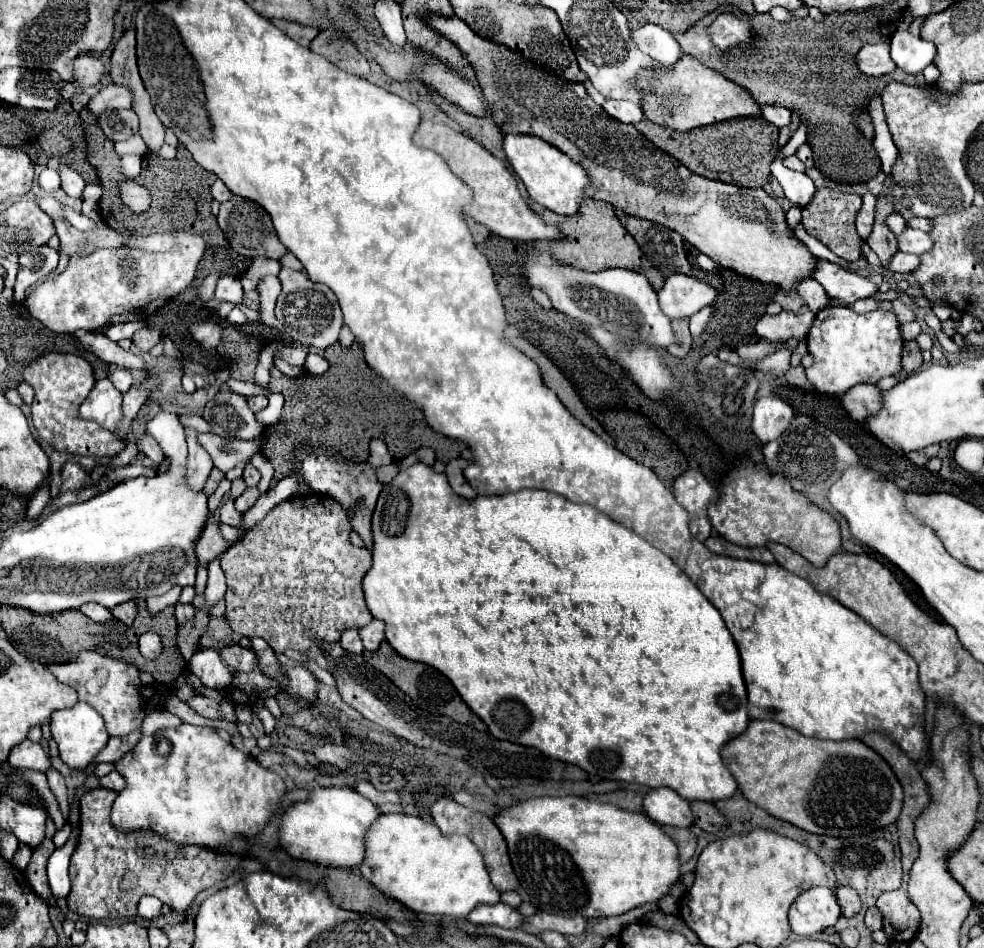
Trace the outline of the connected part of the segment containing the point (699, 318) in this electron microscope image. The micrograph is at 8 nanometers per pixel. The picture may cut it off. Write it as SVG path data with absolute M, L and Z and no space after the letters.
M704 307L700 313L692 315L692 319L690 319L690 333L692 333L694 343L700 343L700 337L702 337L702 333L704 333L706 325L708 325L708 319L710 319L712 311L714 311L712 307Z

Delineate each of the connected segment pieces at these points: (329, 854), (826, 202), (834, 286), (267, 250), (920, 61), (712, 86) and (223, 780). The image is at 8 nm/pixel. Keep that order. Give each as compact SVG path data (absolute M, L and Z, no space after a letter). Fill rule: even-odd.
M316 787L308 801L294 803L284 813L280 823L280 845L296 859L312 859L316 863L334 867L358 867L366 855L366 831L372 827L374 821L378 821L380 815L380 809L372 801L358 795L350 787Z
M820 187L814 195L814 199L810 201L810 205L806 205L802 209L802 225L808 231L808 235L816 237L818 241L822 241L832 253L836 253L838 257L846 259L846 261L858 261L862 255L862 239L858 237L856 229L854 229L854 219L858 215L862 207L860 195L856 193L842 193L836 191L832 187Z
M820 261L818 269L812 275L830 297L838 297L846 303L854 303L856 299L868 299L878 295L878 287L866 277L846 271L840 265L830 261Z
M232 195L232 199L224 201L220 205L220 213L218 213L218 225L224 231L230 247L244 257L270 257L270 259L280 259L286 249L284 245L278 241L274 229L272 229L272 221L270 215L254 201L244 199L240 195Z
M898 29L890 39L890 57L902 71L910 75L922 73L936 55L936 47L916 35L912 35L908 29Z
M684 55L680 63L676 63L666 73L642 71L638 85L644 91L652 91L650 95L644 97L644 105L642 105L646 119L660 123L662 127L672 127L674 131L692 131L696 127L706 127L712 123L738 119L738 117L762 117L760 103L756 103L754 97L744 87L738 87L736 83L728 81L724 75L706 67L704 63L700 63L690 55ZM666 97L674 97L674 103L662 105L662 99Z
M182 723L178 729L160 729L150 737L142 737L134 749L116 761L116 771L124 777L126 787L118 793L112 807L114 827L122 831L150 829L176 845L216 849L238 835L254 837L266 827L276 805L286 795L286 785L278 773L264 769L254 757L234 749L228 741L220 739L214 729L188 723Z

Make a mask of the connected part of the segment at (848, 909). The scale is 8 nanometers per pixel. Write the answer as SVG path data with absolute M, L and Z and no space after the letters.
M842 885L836 887L836 897L838 897L838 903L842 907L844 917L854 917L854 915L860 913L862 899L852 887L842 887Z

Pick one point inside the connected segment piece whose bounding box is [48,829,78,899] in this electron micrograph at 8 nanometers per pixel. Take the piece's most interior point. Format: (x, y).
(58, 880)

